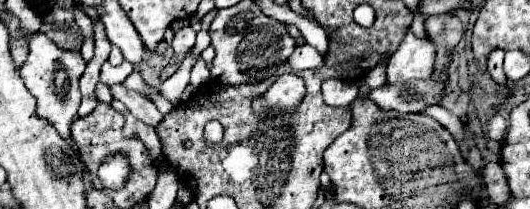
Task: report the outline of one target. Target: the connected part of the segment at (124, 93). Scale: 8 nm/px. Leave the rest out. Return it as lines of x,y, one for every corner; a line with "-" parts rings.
120,84
110,86
110,90
112,90
112,96
118,98
132,112
132,116
138,118
138,120
142,120
144,124
156,126
162,120
162,114
158,112
158,108
148,98
144,98
142,94
132,92
132,90
126,90

